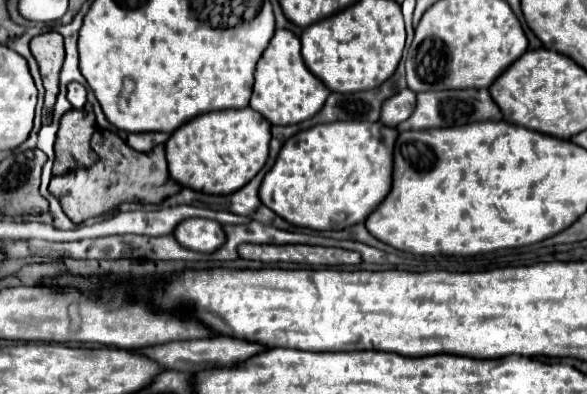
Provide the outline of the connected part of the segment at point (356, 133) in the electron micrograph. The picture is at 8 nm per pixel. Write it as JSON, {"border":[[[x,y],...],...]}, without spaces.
{"border":[[[333,122],[303,130],[283,144],[277,162],[265,174],[263,186],[259,186],[259,198],[283,220],[311,230],[341,230],[365,222],[391,188],[393,144],[397,134],[395,128],[387,128],[381,122]]]}

